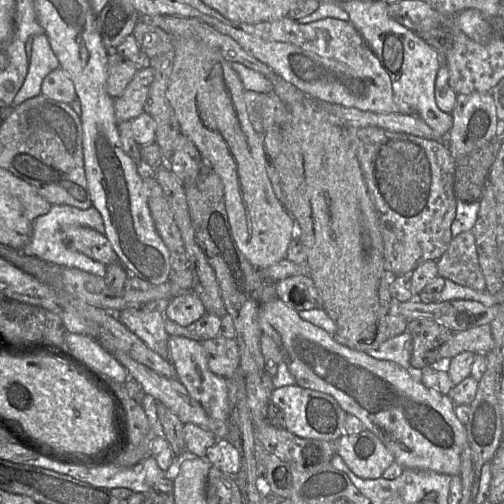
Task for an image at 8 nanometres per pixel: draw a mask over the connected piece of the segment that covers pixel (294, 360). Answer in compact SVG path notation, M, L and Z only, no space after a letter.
M279 298L260 306L259 326L279 346L296 385L331 395L347 413L357 417L393 454L395 462L404 469L428 470L440 474L460 475L461 452L468 443L465 425L455 415L451 398L425 387L412 369L387 360L377 360L366 352L349 349L336 342L322 328L303 320L299 313Z

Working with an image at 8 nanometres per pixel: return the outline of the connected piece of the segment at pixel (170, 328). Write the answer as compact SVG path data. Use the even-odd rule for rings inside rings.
M208 312L188 326L165 319L165 329L169 336L182 336L199 342L218 337L220 325L221 317Z

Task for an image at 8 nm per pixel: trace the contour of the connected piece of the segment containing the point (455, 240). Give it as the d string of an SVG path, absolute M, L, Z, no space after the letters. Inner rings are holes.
M473 231L462 232L452 238L448 249L436 261L438 275L461 286L472 288L476 291L486 291L486 283L482 274L475 244Z

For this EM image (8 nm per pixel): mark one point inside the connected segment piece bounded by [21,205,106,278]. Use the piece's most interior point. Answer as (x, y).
(46, 243)

